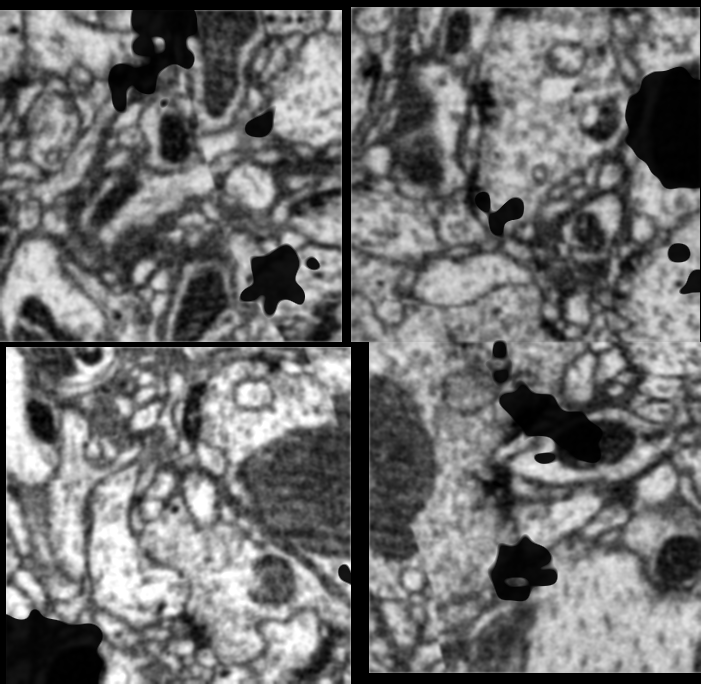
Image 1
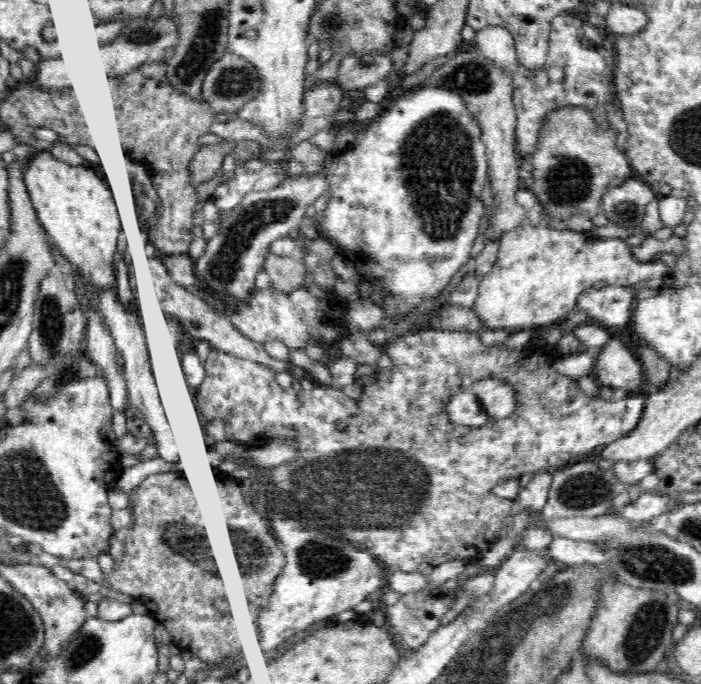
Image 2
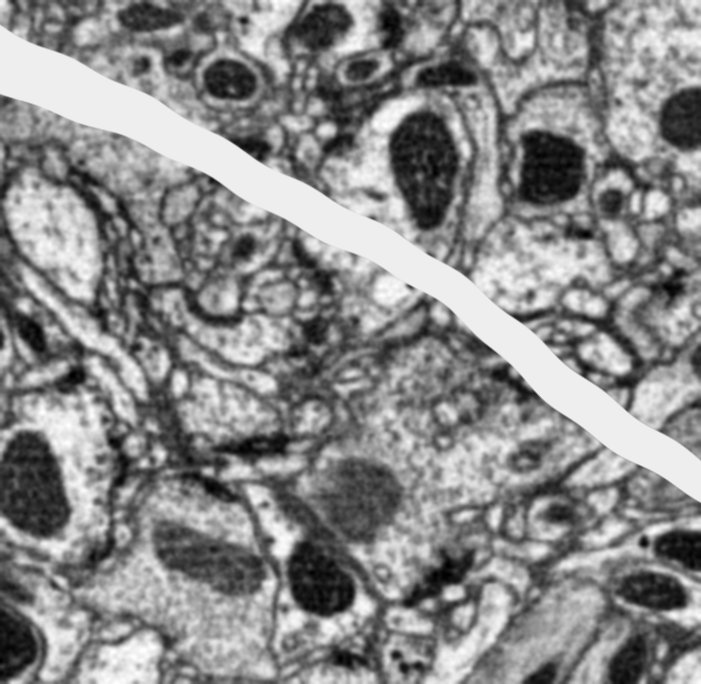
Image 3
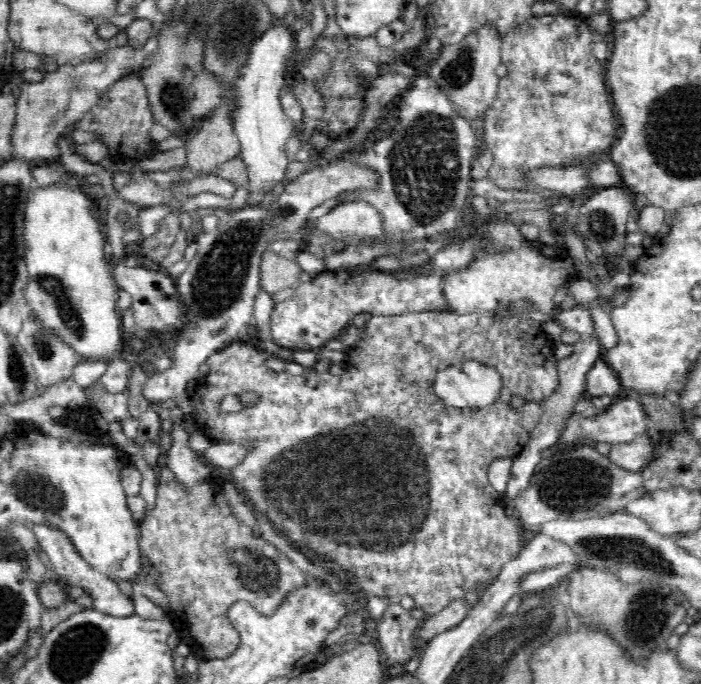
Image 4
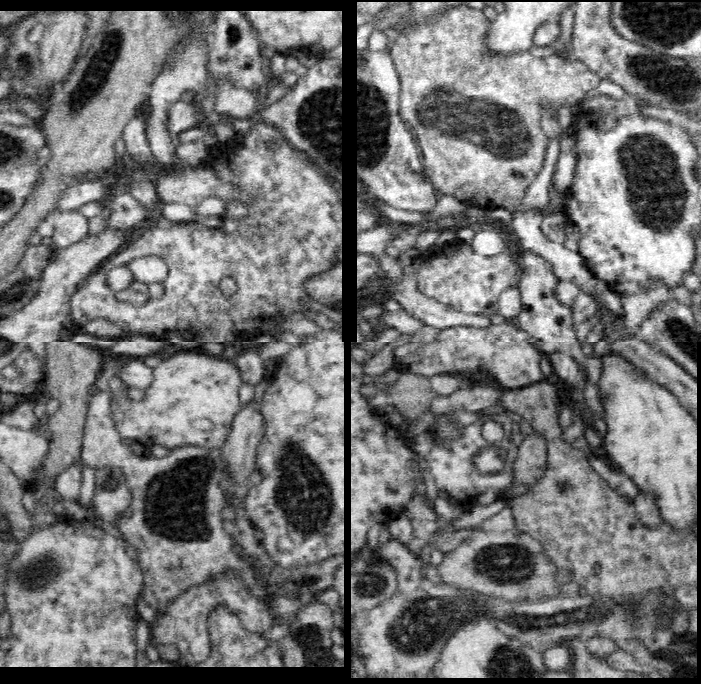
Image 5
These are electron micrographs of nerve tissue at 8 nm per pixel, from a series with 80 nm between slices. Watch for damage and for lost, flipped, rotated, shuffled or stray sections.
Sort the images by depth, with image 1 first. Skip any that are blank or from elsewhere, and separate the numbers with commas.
1, 4, 2, 3, 5

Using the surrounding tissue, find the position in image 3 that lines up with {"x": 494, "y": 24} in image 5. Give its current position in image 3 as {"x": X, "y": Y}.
{"x": 171, "y": 650}

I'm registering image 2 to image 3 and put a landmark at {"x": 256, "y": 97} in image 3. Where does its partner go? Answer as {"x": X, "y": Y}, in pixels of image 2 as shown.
{"x": 259, "y": 101}

